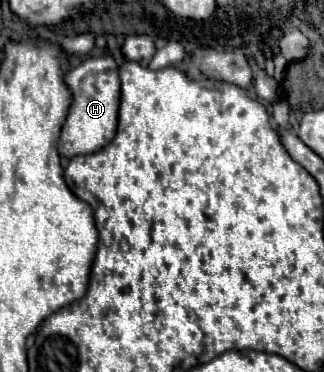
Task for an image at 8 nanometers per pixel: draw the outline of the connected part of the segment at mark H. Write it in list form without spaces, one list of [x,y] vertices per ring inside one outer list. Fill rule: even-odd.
[[[89,57],[77,67],[71,67],[63,81],[71,91],[71,107],[67,113],[67,121],[61,129],[59,137],[59,155],[75,157],[85,153],[95,153],[101,147],[109,145],[117,131],[117,107],[119,107],[119,67],[113,57]]]

